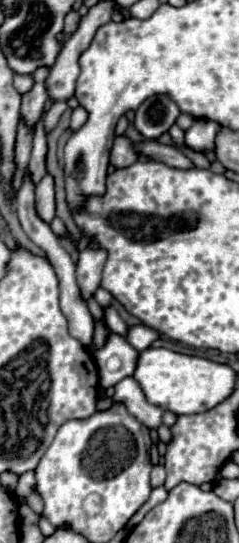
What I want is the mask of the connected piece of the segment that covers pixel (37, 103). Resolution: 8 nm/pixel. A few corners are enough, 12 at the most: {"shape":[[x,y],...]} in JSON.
{"shape":[[49,69],[33,75],[35,87],[21,101],[21,119],[35,129],[47,107]]}

